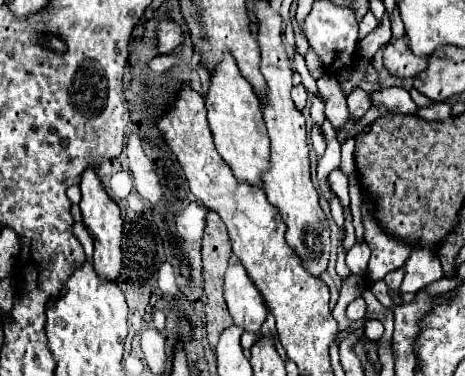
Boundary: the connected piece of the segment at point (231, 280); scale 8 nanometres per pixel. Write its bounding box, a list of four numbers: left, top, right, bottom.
[223,263,267,331]

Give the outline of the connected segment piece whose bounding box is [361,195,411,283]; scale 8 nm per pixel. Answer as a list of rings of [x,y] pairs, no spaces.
[[[363,195],[363,223],[365,223],[365,243],[371,247],[371,259],[369,259],[369,271],[367,281],[379,281],[389,271],[395,271],[405,265],[411,249],[403,241],[397,241],[395,237],[389,237],[383,229],[379,229],[377,221],[373,219],[373,207],[369,199]]]

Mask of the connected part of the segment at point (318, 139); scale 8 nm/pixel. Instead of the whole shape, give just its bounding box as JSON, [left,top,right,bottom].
[311,123,327,161]

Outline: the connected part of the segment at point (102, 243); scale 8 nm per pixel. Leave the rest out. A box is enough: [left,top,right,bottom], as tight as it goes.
[81,167,123,279]

